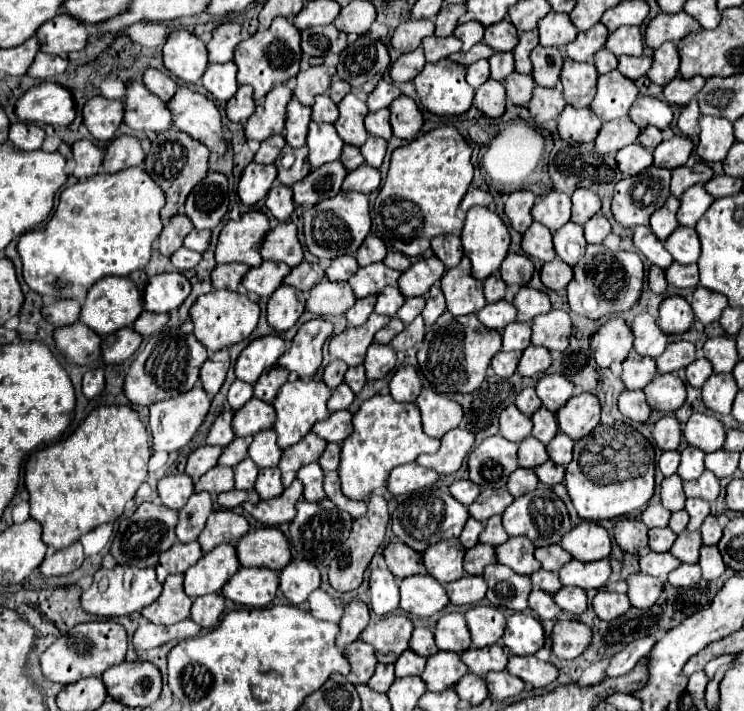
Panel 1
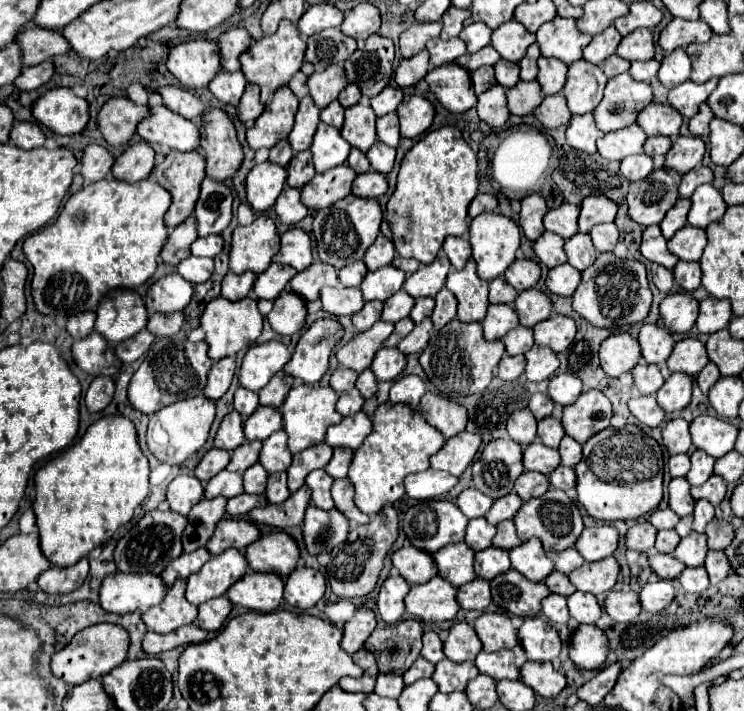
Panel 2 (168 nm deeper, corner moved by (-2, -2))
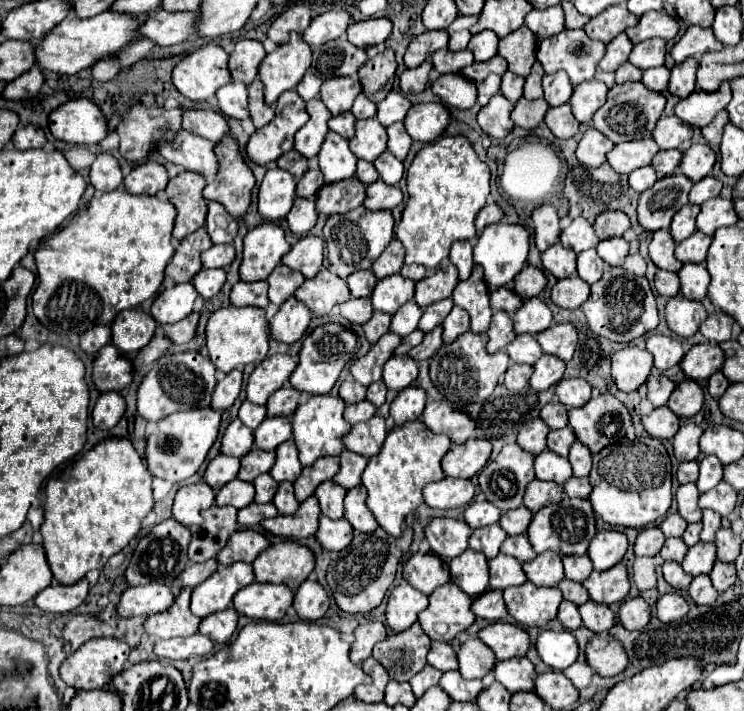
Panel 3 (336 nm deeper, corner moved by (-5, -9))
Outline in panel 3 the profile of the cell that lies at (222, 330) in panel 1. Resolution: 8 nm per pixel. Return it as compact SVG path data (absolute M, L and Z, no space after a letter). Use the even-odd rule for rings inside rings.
M229 306L229 308L215 310L207 322L205 334L207 334L209 358L215 364L215 368L225 374L245 364L259 364L267 356L267 350L269 350L265 310L255 308L255 306L245 306L245 308Z

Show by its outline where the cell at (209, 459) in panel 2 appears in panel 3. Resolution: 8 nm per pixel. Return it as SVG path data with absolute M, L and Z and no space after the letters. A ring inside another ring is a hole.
M219 454L217 458L213 458L205 470L205 476L203 480L217 492L221 490L227 482L235 480L237 478L237 472L239 472L239 458L231 458L231 456L225 456L225 454Z

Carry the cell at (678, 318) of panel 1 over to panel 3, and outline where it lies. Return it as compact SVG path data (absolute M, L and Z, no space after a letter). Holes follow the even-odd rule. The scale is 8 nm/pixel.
M677 294L675 298L671 298L665 306L667 326L681 338L693 336L705 318L707 318L707 312L703 304L689 300L683 294Z

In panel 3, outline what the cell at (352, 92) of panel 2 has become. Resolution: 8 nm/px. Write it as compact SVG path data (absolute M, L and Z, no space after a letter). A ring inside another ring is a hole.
M359 94L359 96L355 98L355 104L353 104L351 112L355 114L355 118L375 118L377 106L375 106L371 100L367 100L367 96Z

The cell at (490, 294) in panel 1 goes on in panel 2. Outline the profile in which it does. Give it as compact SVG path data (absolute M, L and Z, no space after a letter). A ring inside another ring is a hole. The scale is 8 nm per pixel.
M496 277L490 283L490 303L506 303L512 305L516 299L516 289L512 289L512 285L508 285L508 281L504 277Z

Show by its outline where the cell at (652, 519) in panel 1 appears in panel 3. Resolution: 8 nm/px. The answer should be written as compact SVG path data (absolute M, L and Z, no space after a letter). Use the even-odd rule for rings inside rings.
M669 514L663 518L663 522L659 524L659 528L665 532L665 536L681 536L687 528L687 522L679 516L679 514Z

